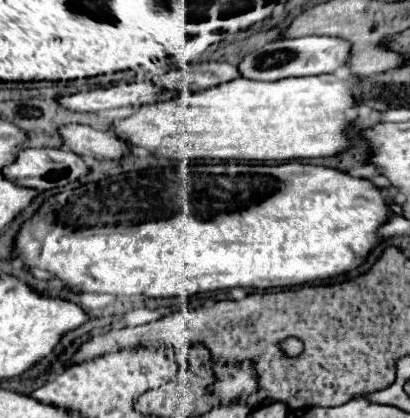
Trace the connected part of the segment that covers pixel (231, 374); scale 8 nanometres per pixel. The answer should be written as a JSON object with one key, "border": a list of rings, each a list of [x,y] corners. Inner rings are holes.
{"border":[[[241,362],[237,366],[219,368],[219,382],[213,386],[221,402],[233,402],[239,396],[247,396],[257,390],[257,376],[253,376],[253,366]]]}

